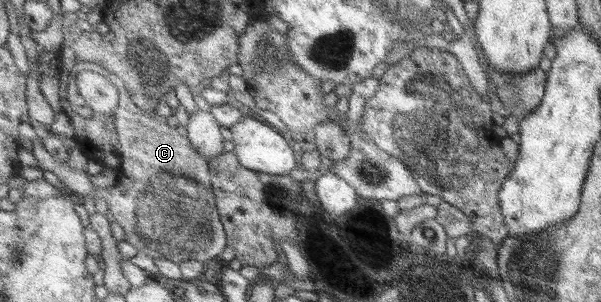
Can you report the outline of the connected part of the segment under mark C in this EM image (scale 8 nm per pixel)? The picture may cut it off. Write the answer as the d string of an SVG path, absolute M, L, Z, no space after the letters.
M119 82L118 86L121 100L115 124L121 143L123 162L118 170L117 184L106 189L95 187L87 173L71 168L67 162L60 163L55 160L44 147L44 139L38 137L33 142L32 153L39 161L40 169L56 174L62 186L68 187L82 199L87 196L95 196L95 200L105 199L116 222L126 231L126 241L140 252L148 253L155 259L170 259L179 264L191 260L209 263L209 265L218 264L219 255L229 247L229 235L220 215L219 199L212 182L210 160L196 148L187 134L183 135L179 129L171 127L167 119L159 116L158 113L146 113L138 107L124 83Z

